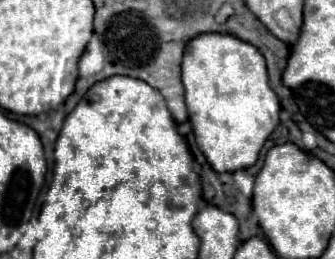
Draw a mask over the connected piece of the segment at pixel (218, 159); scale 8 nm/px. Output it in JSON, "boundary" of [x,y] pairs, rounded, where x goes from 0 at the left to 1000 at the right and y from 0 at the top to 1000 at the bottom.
{"boundary":[[[597,131],[549,193],[543,324],[585,556],[633,656],[704,664],[758,641],[794,533],[836,475],[839,425],[830,371],[800,332],[776,193],[693,131]]]}

